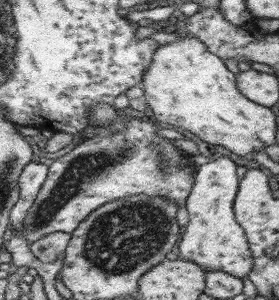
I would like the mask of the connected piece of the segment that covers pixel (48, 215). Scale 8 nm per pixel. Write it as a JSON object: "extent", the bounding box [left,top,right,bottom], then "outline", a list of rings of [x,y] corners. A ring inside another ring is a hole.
{"extent":[22,118,198,246],"outline":[[[128,118],[127,128],[113,133],[98,134],[91,136],[79,143],[73,150],[50,162],[50,171],[35,199],[28,215],[22,224],[22,235],[31,246],[52,232],[71,233],[91,214],[94,210],[108,202],[130,197],[133,195],[151,195],[167,197],[179,203],[179,222],[187,226],[190,221],[189,211],[186,207],[187,199],[194,187],[196,170],[198,166],[190,162],[190,155],[176,148],[173,140],[157,135],[161,126],[153,125],[152,122],[143,122],[143,119]]]}

